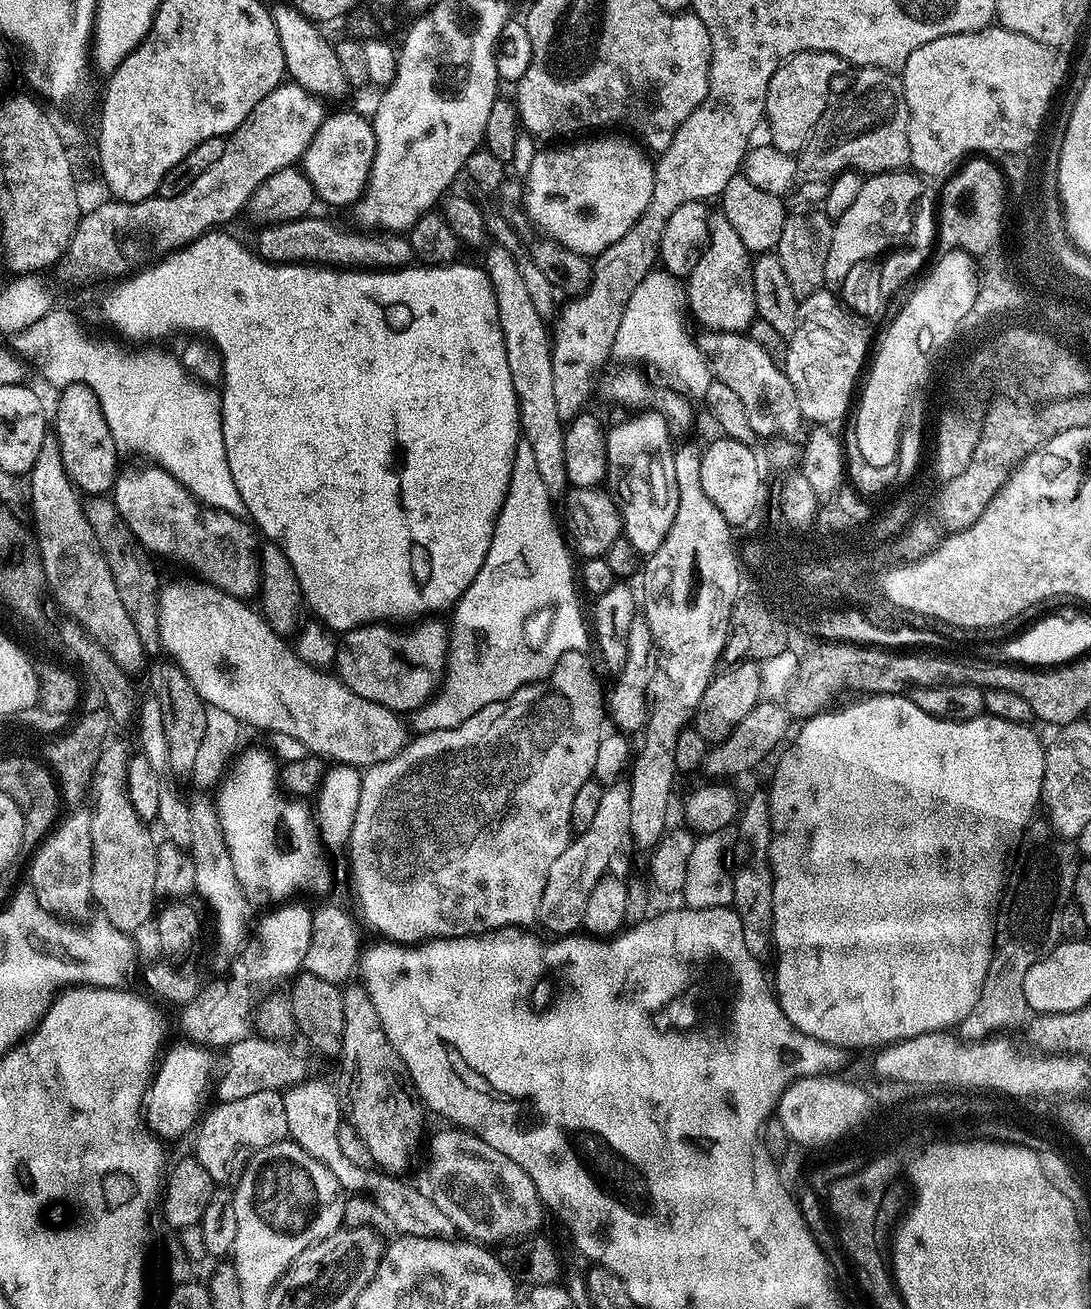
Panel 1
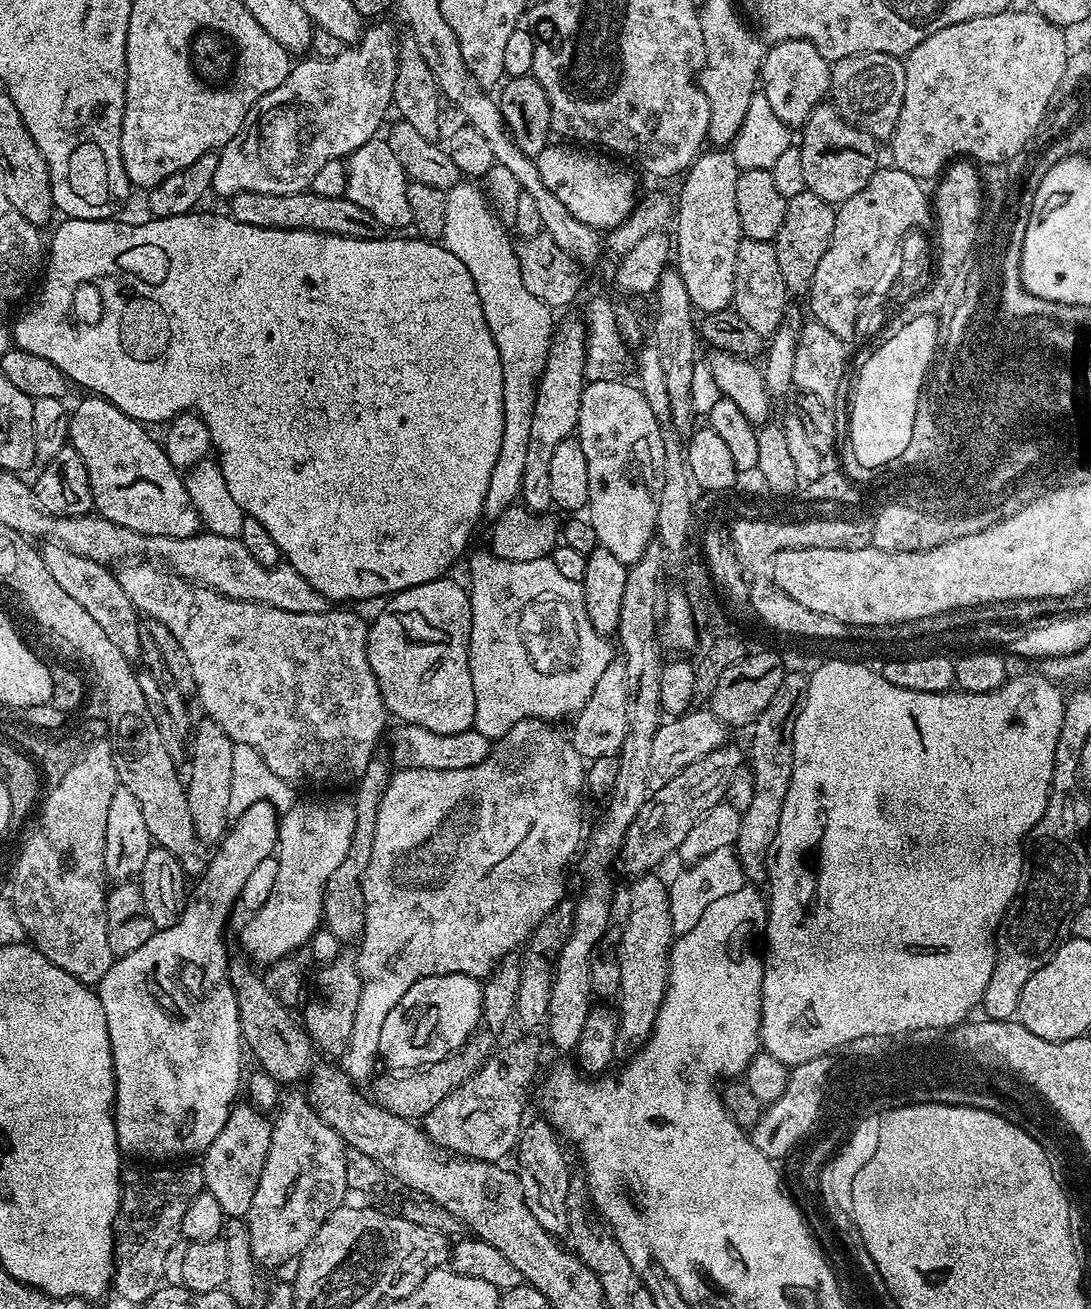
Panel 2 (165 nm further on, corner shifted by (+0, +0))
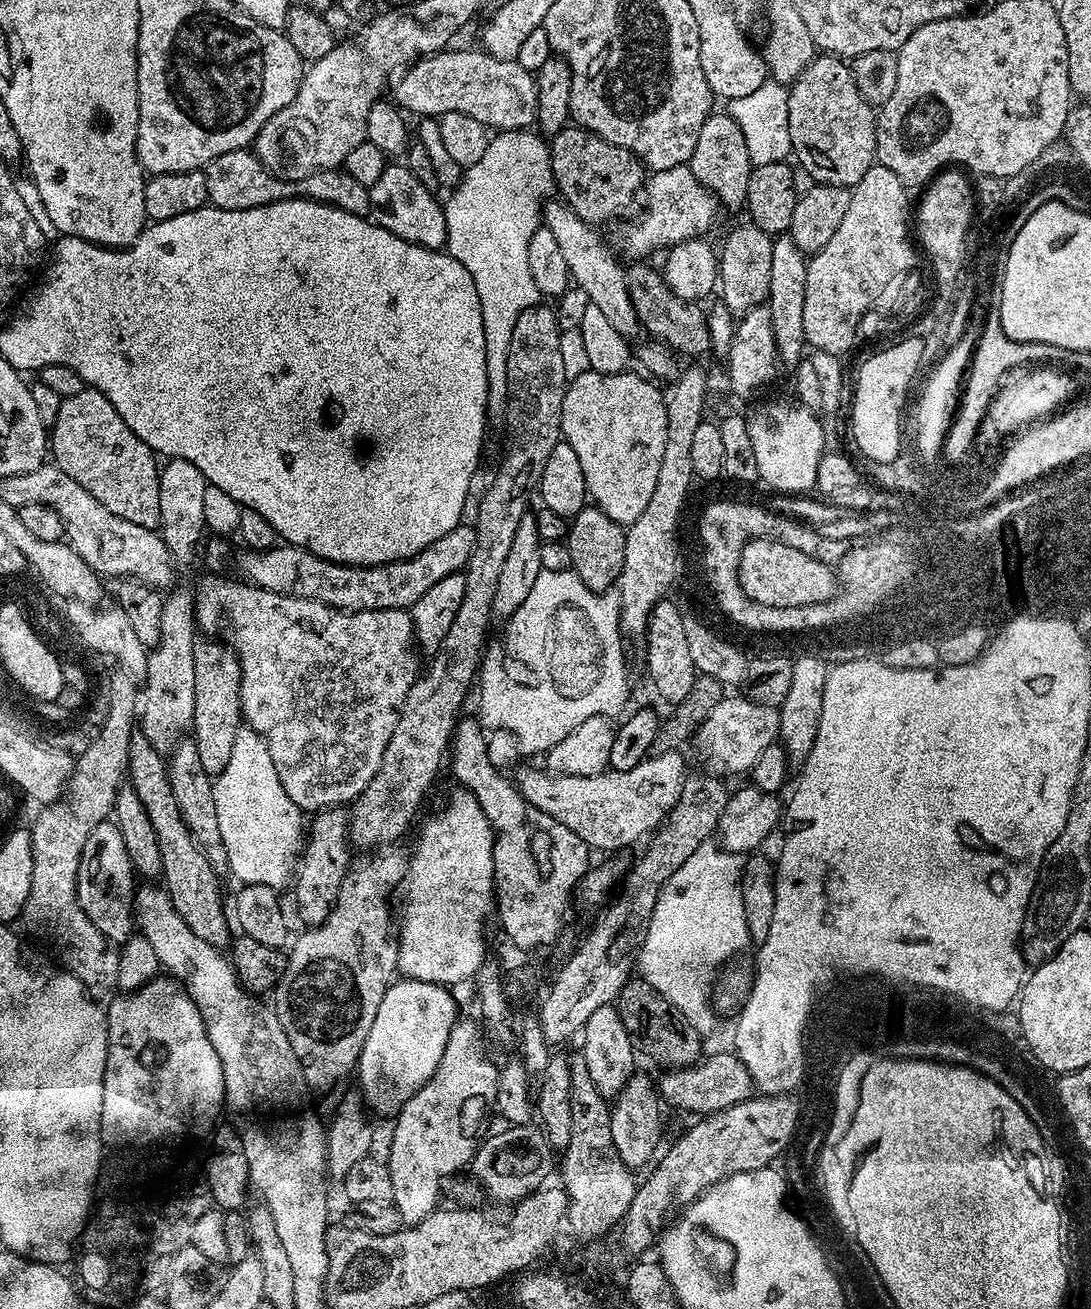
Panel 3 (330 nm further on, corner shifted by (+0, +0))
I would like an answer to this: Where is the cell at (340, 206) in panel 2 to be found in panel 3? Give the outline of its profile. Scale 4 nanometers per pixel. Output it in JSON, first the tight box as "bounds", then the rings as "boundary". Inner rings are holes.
{"bounds":[207,148,372,217],"boundary":[[[239,148],[230,154],[222,154],[207,165],[208,204],[222,210],[250,210],[273,204],[279,200],[313,200],[315,204],[329,204],[355,216],[367,217],[372,211],[369,185],[354,182],[343,170],[325,170],[307,176],[305,180],[280,180],[264,171],[255,151]]]}

